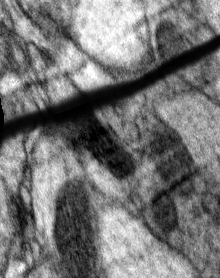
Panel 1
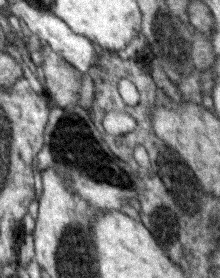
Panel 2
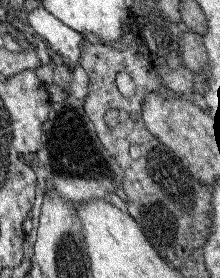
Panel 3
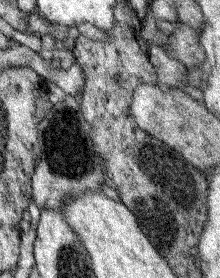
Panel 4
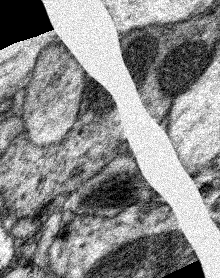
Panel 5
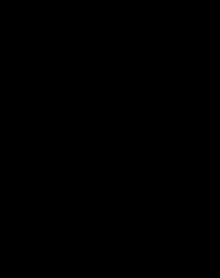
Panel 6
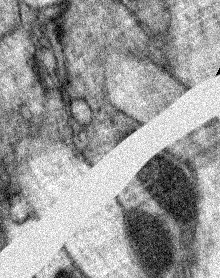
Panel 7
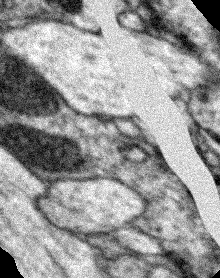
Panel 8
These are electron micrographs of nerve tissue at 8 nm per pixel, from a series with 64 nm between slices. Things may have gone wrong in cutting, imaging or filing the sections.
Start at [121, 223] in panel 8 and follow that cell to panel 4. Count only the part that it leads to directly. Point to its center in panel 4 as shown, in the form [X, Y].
[190, 128]

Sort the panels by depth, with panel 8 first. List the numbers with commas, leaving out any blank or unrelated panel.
8, 7, 5, 4, 3, 2, 1

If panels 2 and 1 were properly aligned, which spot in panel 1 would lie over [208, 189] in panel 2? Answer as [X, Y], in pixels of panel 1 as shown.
[199, 164]

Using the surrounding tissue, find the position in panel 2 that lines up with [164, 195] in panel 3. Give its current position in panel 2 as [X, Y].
[168, 196]

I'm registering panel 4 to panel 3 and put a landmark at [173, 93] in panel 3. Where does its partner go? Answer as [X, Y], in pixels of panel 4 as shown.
[173, 92]

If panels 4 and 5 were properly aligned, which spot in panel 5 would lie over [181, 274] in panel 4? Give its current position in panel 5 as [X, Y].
[216, 23]

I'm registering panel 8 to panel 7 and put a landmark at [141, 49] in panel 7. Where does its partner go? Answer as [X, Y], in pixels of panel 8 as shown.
[106, 234]

